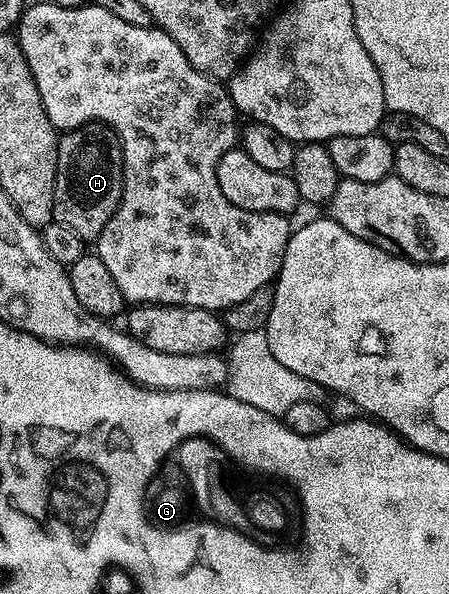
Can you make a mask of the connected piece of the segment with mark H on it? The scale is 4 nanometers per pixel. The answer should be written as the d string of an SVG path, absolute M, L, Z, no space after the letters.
M103 122L69 127L59 141L52 219L70 226L85 242L95 241L115 214L124 193L124 145L115 128Z

